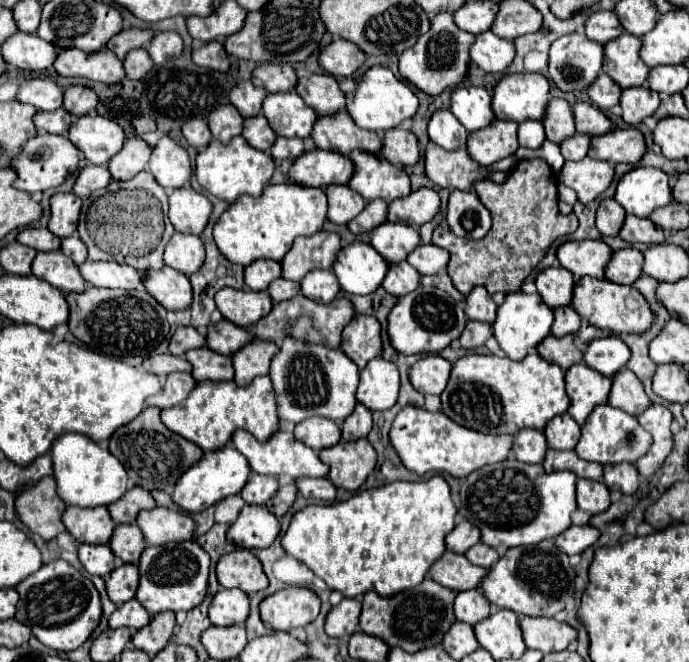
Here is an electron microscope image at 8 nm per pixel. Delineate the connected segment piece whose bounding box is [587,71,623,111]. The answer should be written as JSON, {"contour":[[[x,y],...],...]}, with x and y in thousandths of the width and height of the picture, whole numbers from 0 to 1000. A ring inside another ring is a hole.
{"contour":[[[869,110],[869,116],[861,122],[861,128],[855,131],[855,147],[861,150],[861,156],[872,165],[872,168],[884,168],[887,162],[893,162],[901,150],[904,134],[881,116],[881,110]]]}

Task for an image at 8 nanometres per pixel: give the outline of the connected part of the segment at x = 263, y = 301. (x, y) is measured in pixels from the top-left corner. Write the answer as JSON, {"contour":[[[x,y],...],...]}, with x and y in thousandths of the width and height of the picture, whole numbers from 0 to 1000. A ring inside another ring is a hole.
{"contour":[[[327,434],[312,446],[315,467],[324,479],[347,494],[361,494],[385,479],[396,467],[396,455],[388,440],[335,437]]]}

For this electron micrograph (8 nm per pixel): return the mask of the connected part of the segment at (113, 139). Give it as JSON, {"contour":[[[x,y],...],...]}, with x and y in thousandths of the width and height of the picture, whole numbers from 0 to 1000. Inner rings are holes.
{"contour":[[[129,171],[106,183],[100,192],[100,210],[115,228],[120,228],[129,246],[155,249],[158,240],[176,228],[181,201],[167,183]]]}

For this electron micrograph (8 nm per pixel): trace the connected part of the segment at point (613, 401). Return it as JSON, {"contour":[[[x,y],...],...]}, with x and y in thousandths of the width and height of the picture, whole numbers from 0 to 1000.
{"contour":[[[901,557],[901,563],[890,569],[890,585],[887,585],[881,612],[904,618],[907,624],[925,627],[925,624],[933,624],[945,612],[945,606],[936,597],[936,588],[925,573],[925,566],[919,566],[913,557]]]}

